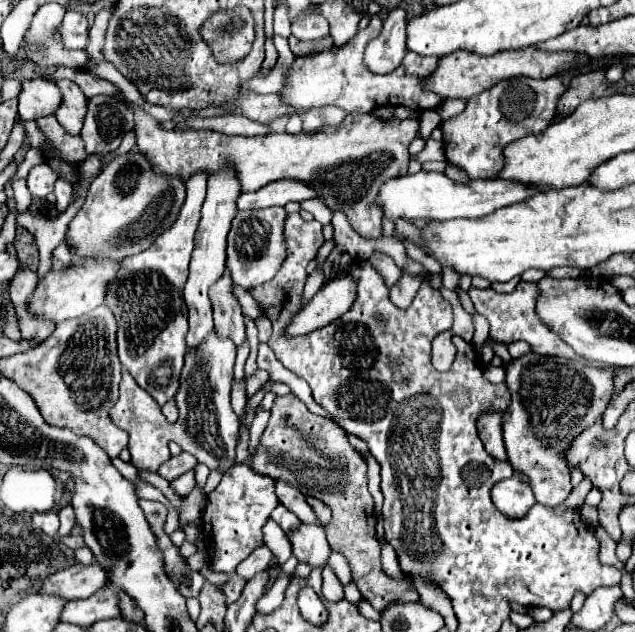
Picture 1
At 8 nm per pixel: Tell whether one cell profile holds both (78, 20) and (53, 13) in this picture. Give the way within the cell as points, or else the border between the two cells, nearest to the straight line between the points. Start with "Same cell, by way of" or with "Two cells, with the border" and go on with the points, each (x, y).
Two cells, with the border (65, 11), (63, 24), (60, 26), (61, 39), (63, 39), (64, 44), (69, 49), (86, 51)

